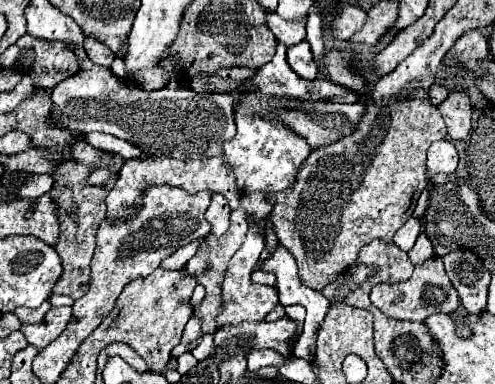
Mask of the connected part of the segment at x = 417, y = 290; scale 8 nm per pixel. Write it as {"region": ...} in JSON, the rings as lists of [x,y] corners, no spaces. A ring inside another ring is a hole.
{"region":[[[431,257],[423,265],[414,267],[411,279],[405,283],[395,283],[395,285],[377,283],[371,291],[371,303],[391,319],[423,321],[425,317],[429,317],[431,313],[437,313],[437,311],[443,311],[443,313],[455,311],[459,307],[459,297],[457,297],[457,291],[453,289],[451,281],[449,281],[445,269],[443,269],[441,257]],[[399,295],[403,295],[403,301],[395,303],[395,299]]]}

